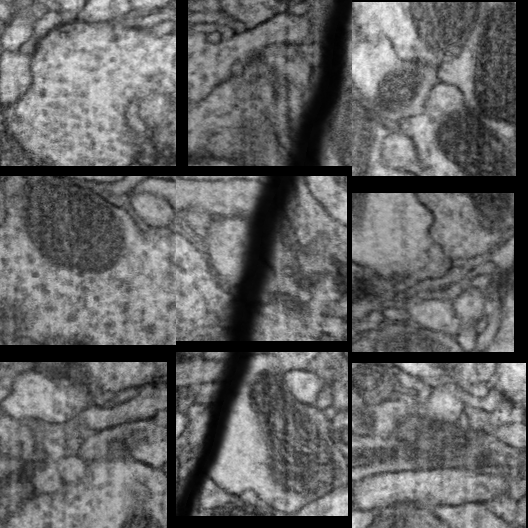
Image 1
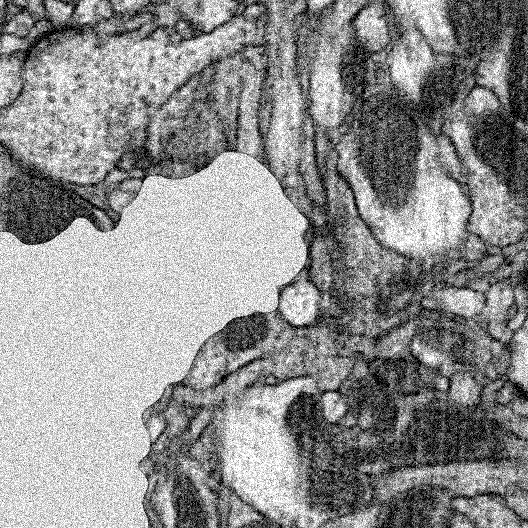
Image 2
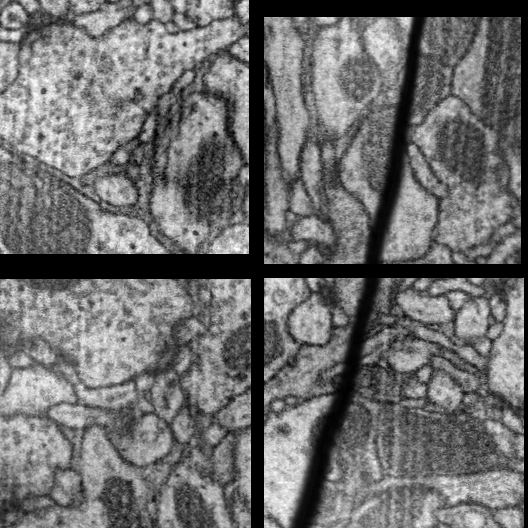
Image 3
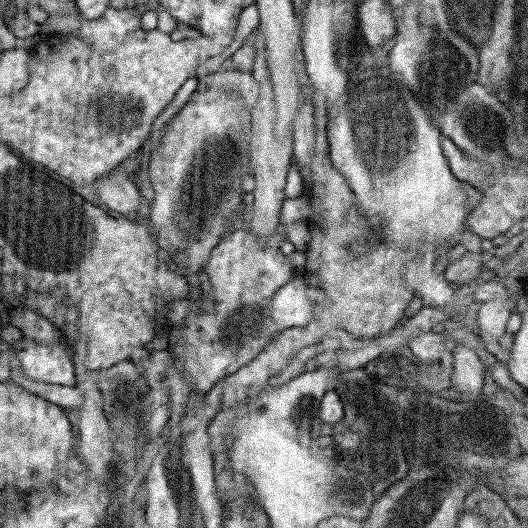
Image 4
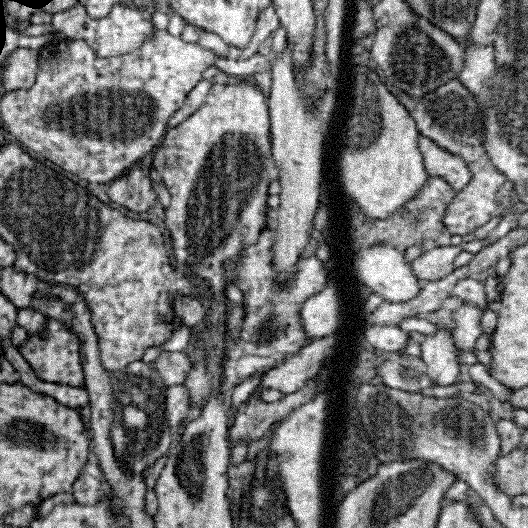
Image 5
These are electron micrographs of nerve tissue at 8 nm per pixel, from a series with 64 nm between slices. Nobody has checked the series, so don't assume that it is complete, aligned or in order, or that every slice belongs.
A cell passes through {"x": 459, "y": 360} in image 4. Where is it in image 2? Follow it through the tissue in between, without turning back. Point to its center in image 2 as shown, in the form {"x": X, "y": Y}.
{"x": 463, "y": 390}

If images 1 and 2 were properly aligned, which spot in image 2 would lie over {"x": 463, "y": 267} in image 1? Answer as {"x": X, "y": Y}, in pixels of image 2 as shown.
{"x": 497, "y": 256}

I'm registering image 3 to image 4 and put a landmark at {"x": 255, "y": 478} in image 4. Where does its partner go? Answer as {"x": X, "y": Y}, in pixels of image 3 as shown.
{"x": 279, "y": 499}

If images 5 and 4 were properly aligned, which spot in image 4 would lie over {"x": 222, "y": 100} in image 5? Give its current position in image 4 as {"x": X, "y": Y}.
{"x": 206, "y": 98}

